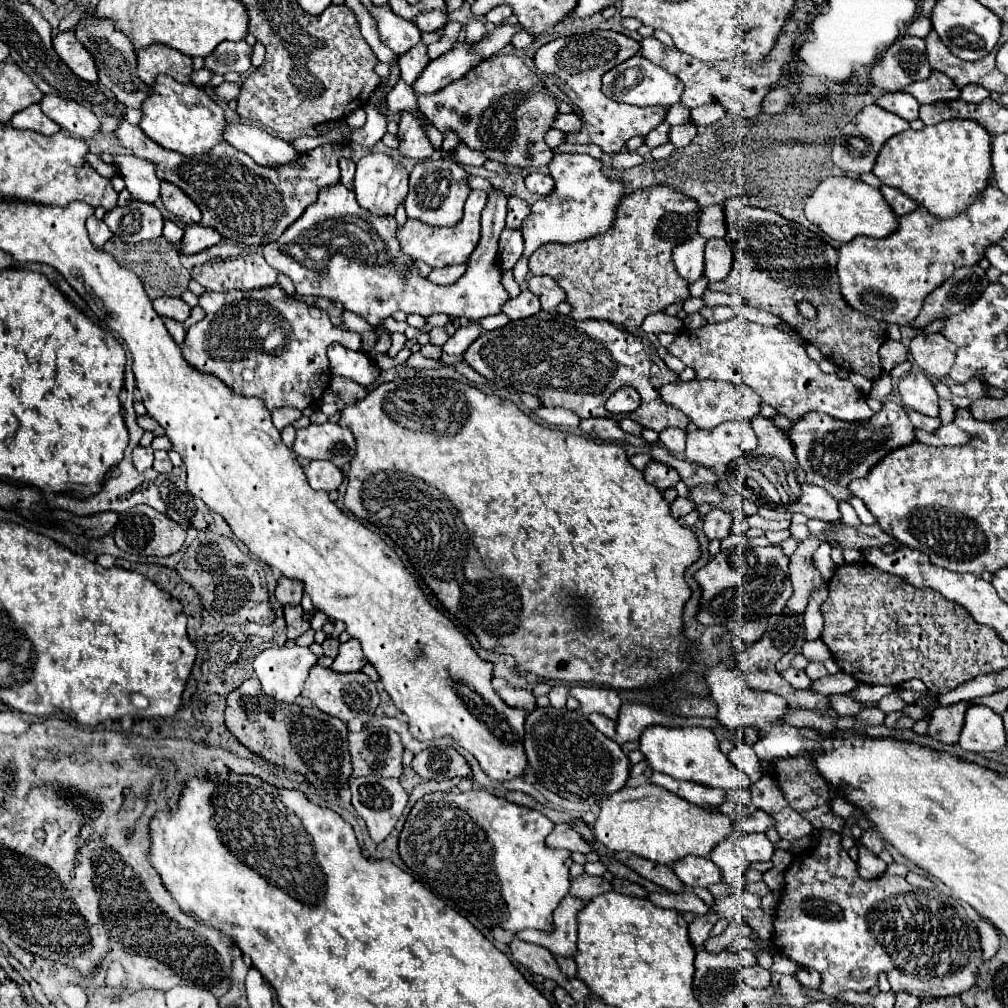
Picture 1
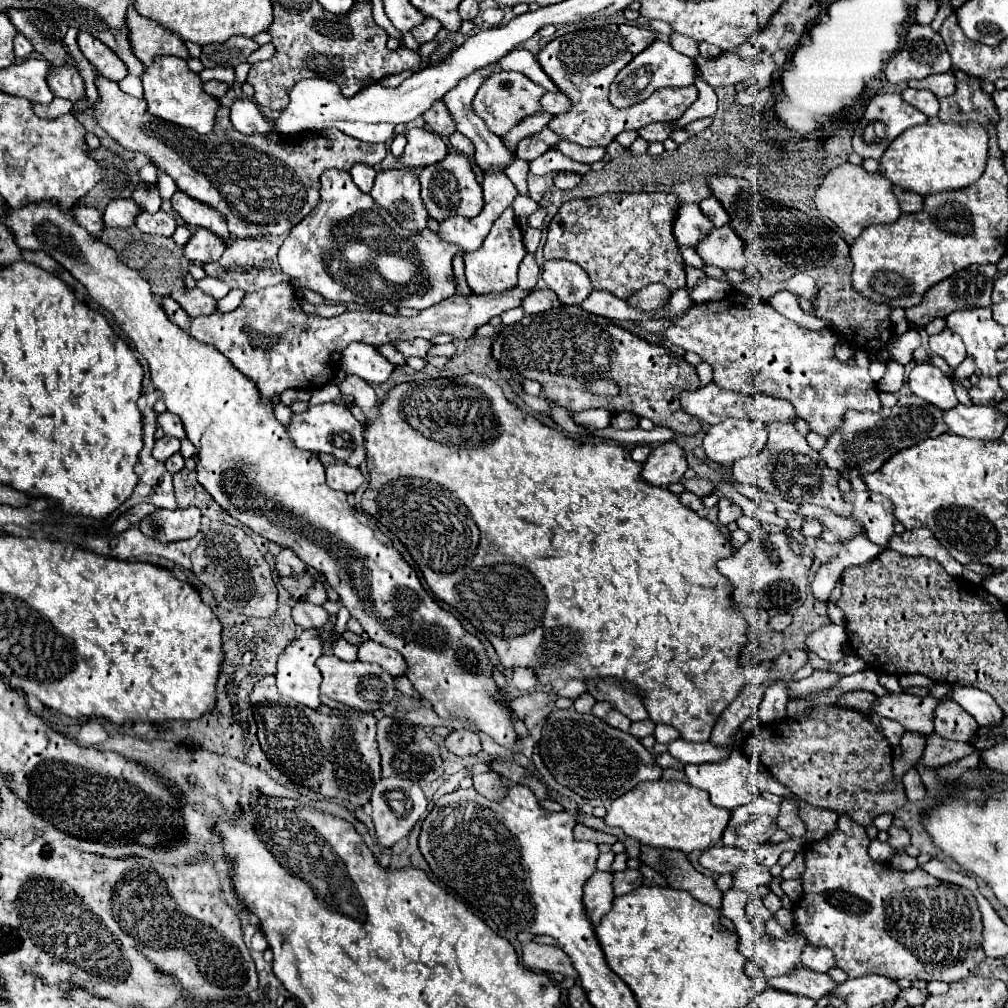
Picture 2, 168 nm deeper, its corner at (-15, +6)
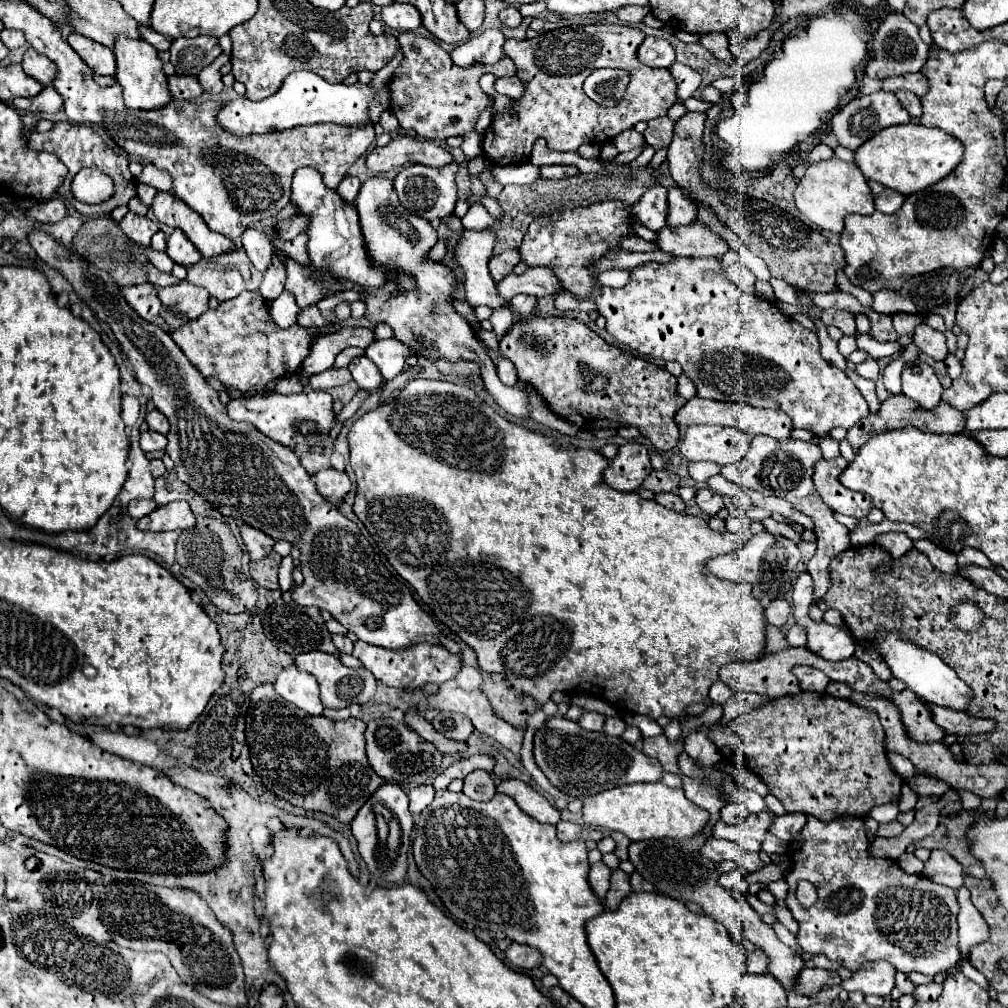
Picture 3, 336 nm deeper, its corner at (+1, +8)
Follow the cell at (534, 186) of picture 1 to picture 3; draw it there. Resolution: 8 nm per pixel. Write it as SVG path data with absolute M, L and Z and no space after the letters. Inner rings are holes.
M566 165L540 167L540 177L542 179L566 179L570 175L574 175L574 167L566 167Z

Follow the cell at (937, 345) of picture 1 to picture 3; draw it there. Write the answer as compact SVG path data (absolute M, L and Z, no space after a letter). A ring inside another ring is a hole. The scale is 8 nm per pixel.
M918 325L914 331L914 343L918 345L918 349L922 353L926 353L928 357L936 359L936 361L944 361L948 355L948 347L946 347L946 335L928 327L928 325Z

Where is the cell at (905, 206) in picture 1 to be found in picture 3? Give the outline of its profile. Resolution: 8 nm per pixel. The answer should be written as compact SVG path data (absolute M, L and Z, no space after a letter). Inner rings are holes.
M868 181L870 183L870 189L872 189L872 195L874 195L874 205L878 211L882 213L896 213L902 203L904 203L904 195L900 195L898 191L892 191L880 183L874 183L874 181Z

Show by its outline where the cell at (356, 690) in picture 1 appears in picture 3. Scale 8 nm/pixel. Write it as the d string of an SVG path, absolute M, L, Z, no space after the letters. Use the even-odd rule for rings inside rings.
M310 651L310 653L302 653L296 657L296 665L302 671L308 671L316 677L318 685L320 685L320 699L324 703L324 707L330 709L340 709L340 707L348 707L352 703L368 703L374 693L376 693L376 677L372 673L368 673L364 667L358 669L350 669L346 665L340 663L340 659L336 655L328 655L322 651Z

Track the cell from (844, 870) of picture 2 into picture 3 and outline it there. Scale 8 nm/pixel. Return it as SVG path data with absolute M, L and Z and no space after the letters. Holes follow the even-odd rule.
M808 817L798 837L788 845L788 859L792 863L792 869L786 875L786 883L790 885L786 903L800 925L796 941L806 953L822 953L830 961L842 963L842 967L850 969L852 973L858 971L866 961L884 959L896 971L916 971L934 977L956 967L956 963L960 961L956 923L958 901L954 889L932 883L930 879L920 875L908 875L898 867L894 859L870 857L868 835L860 817L842 817L834 821L820 821L816 817ZM804 879L810 881L818 893L818 901L808 909L802 907L796 899L796 887Z

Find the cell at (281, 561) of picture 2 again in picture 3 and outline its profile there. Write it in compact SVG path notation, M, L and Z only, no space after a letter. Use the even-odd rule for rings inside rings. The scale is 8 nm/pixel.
M242 525L240 531L242 531L242 539L246 543L246 549L248 549L252 561L264 559L264 555L268 555L268 551L274 549L274 539L264 535L262 531L248 527L248 525Z

